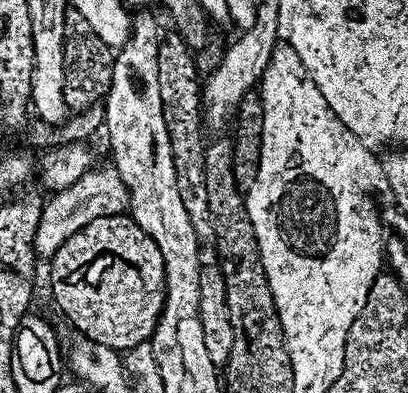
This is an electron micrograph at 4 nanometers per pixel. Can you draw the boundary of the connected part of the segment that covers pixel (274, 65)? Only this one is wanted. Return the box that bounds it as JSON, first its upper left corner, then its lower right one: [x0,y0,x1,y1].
[245,44,387,342]

